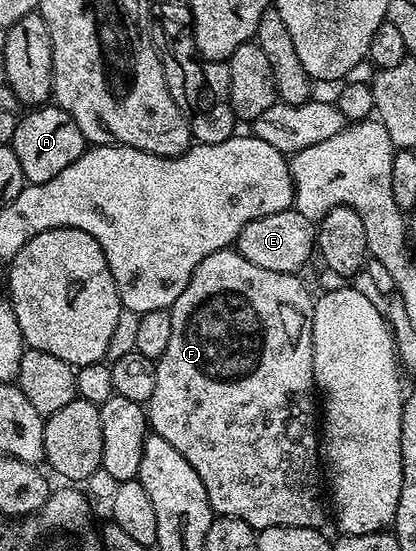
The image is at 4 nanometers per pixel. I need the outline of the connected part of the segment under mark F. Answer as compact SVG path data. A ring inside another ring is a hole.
M223 248L214 254L210 254L206 259L198 265L194 270L194 274L190 278L190 282L186 286L186 290L182 290L182 294L178 294L178 298L171 306L172 321L170 322L170 343L166 345L166 354L162 354L156 361L156 381L154 382L154 394L150 394L146 411L148 413L148 423L151 431L155 435L166 438L166 442L170 442L170 446L174 446L174 450L178 450L178 454L182 454L182 458L186 458L186 462L190 462L190 466L194 466L198 478L202 478L202 486L206 486L206 494L210 498L210 506L216 516L233 516L234 518L242 518L242 522L246 522L254 529L261 528L315 528L323 529L324 524L324 504L326 508L326 500L320 497L320 480L322 484L322 452L318 447L318 392L316 379L314 378L314 350L312 349L312 309L314 307L314 296L308 293L306 285L300 281L301 277L296 274L282 274L274 270L262 270L262 266L254 266L254 262L246 262L246 258L242 258L242 254L232 248Z

